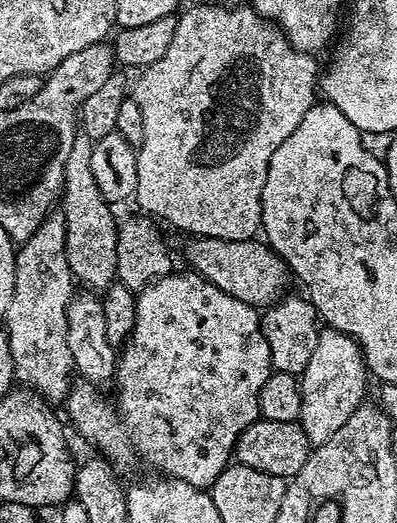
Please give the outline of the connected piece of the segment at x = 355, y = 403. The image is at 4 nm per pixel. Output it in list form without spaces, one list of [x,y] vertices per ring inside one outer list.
[[[324,327],[320,330],[318,347],[314,347],[314,355],[310,355],[310,363],[306,363],[298,380],[302,391],[299,422],[304,426],[309,442],[318,446],[326,443],[330,435],[335,435],[365,400],[364,388],[370,382],[370,374],[355,339],[337,329]]]

